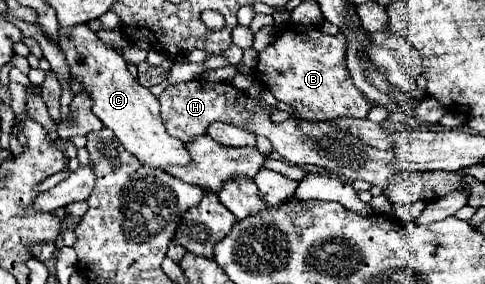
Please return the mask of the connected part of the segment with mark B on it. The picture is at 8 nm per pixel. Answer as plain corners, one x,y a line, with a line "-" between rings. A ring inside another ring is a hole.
294,26
258,54
254,72
276,100
294,106
296,118
302,120
328,120
336,116
366,118
374,108
350,78
344,34
328,36
316,26

